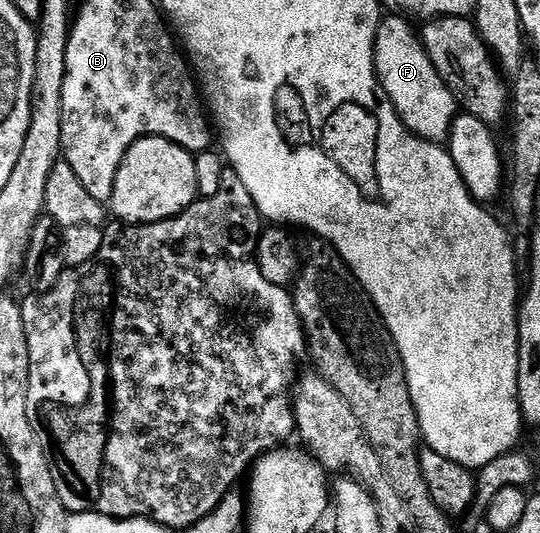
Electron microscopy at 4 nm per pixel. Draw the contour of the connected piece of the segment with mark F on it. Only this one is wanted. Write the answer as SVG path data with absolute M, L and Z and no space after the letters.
M386 17L382 27L378 29L374 57L382 89L396 106L406 128L426 140L444 141L444 136L450 135L455 124L455 115L450 111L450 101L455 96L452 91L438 92L435 75L439 70L418 33L414 32L407 21Z

